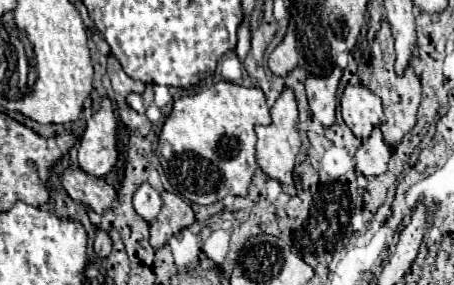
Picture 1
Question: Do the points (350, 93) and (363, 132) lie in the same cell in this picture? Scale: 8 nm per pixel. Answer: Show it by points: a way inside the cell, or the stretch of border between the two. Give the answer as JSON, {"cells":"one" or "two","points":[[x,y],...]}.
{"cells":"one","points":[[360,122]]}

